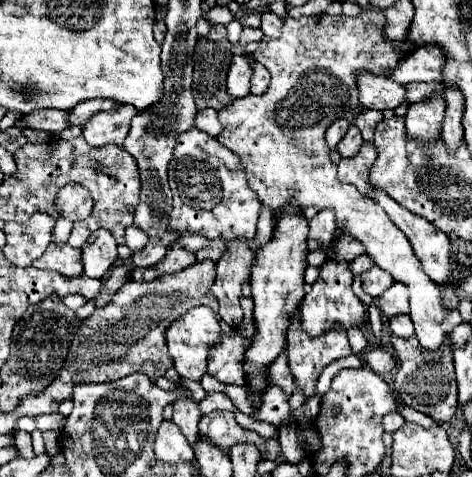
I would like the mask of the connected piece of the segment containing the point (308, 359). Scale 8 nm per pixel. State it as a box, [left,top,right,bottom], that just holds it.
[287,308,351,396]

